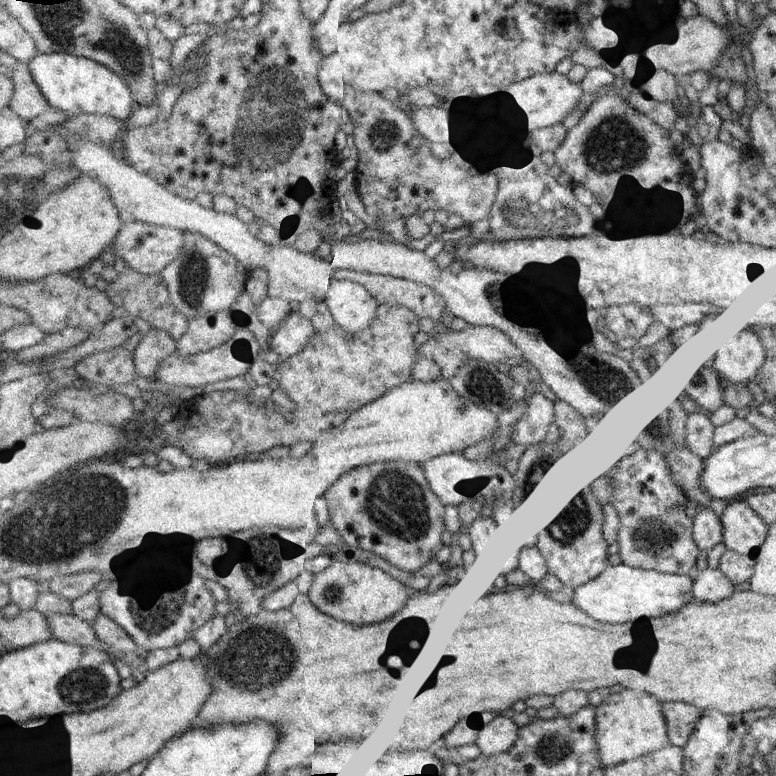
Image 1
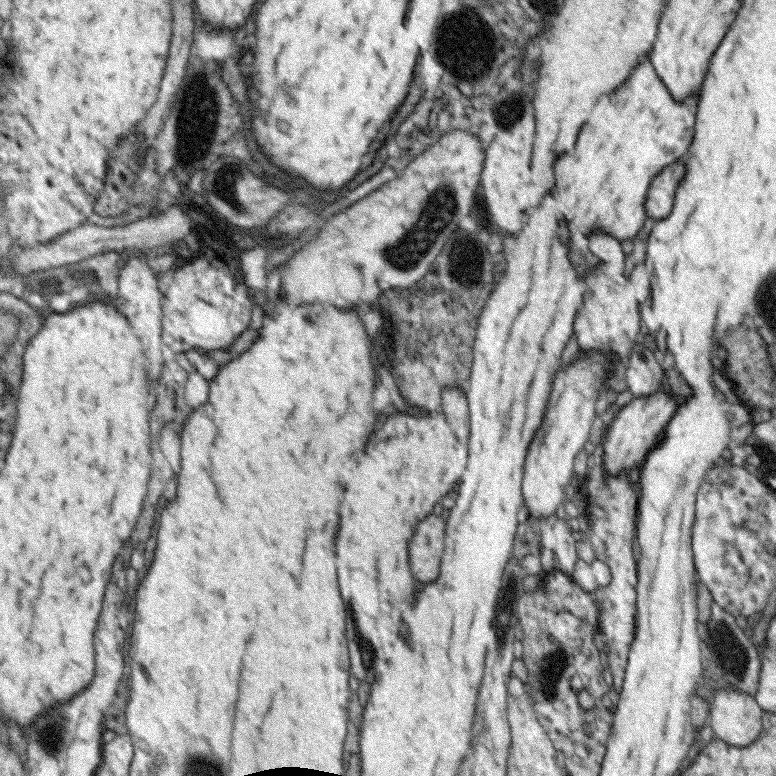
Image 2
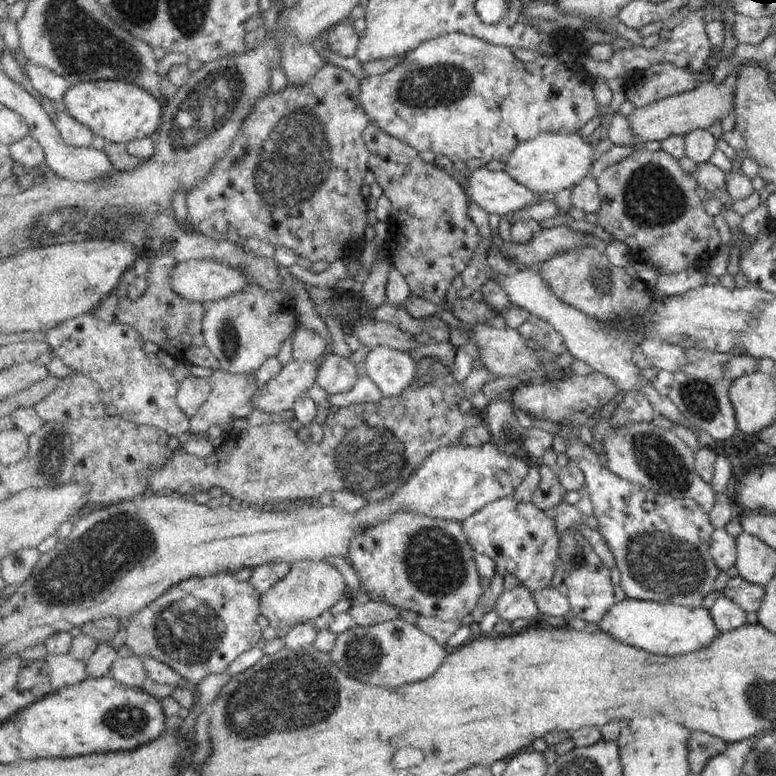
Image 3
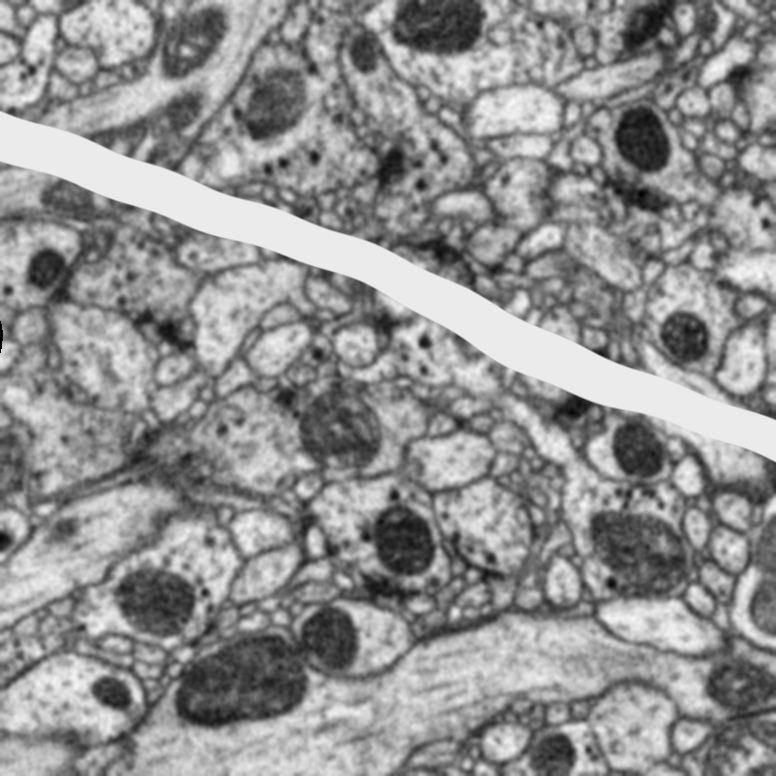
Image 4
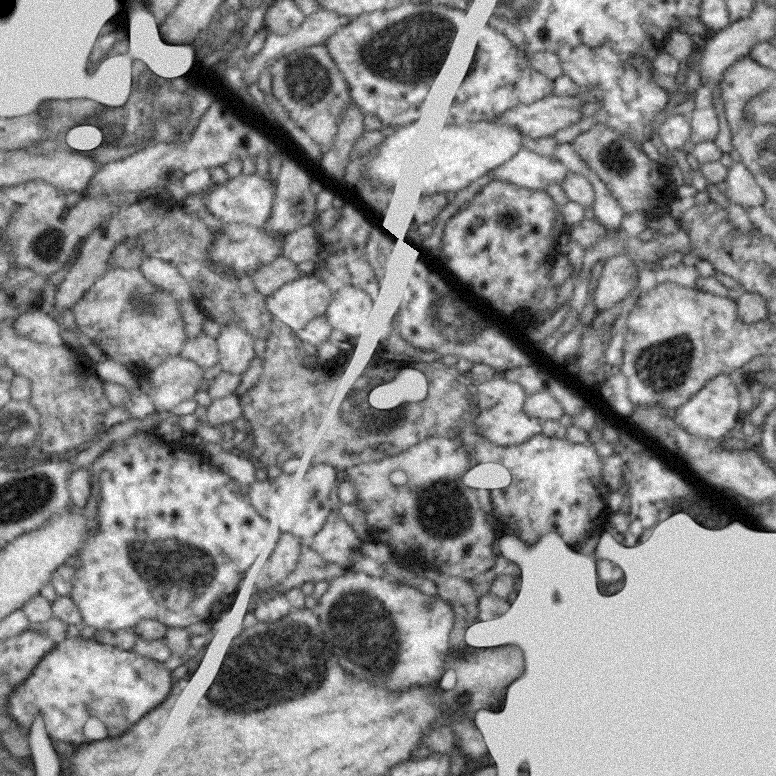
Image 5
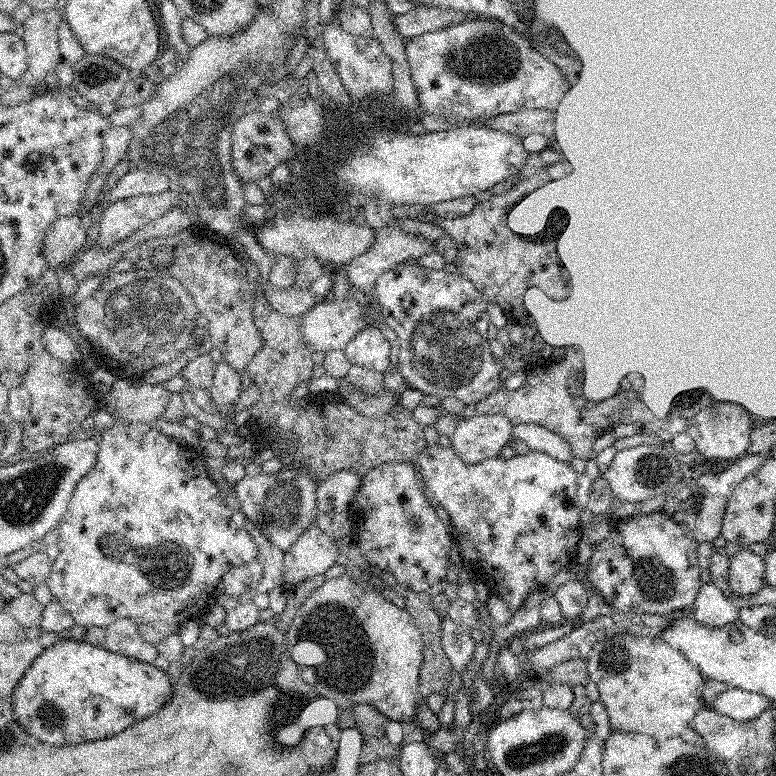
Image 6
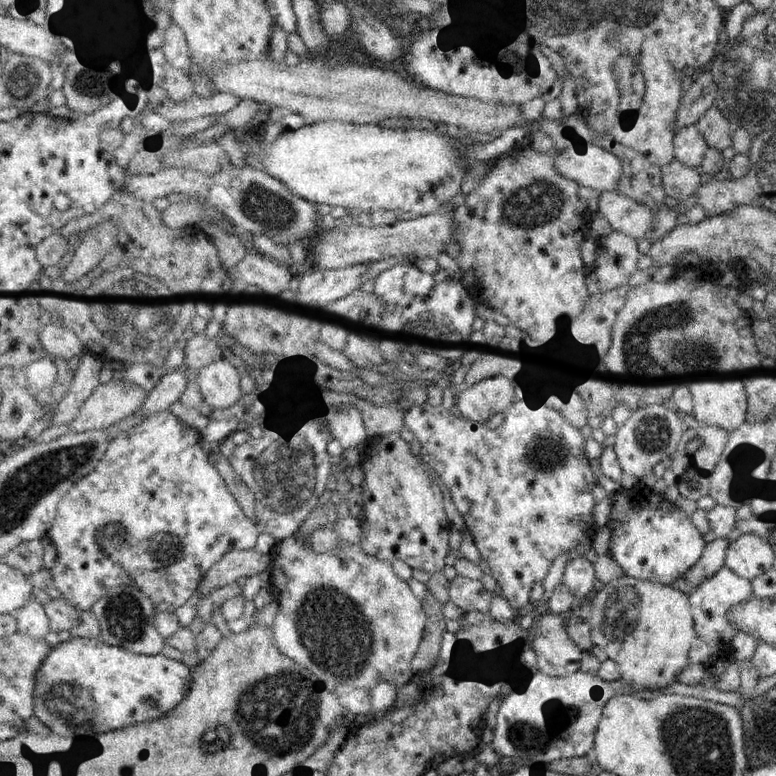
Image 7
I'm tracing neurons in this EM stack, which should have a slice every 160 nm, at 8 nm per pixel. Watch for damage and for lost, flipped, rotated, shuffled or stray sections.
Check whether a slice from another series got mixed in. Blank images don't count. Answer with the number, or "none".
2

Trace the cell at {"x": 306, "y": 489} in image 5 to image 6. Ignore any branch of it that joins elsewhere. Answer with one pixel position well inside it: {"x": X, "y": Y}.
{"x": 284, "y": 504}

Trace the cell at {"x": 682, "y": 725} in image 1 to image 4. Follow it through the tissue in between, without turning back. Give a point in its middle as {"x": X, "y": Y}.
{"x": 686, "y": 736}

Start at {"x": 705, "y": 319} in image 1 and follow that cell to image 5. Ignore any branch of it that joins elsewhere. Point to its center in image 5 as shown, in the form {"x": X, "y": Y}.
{"x": 713, "y": 412}

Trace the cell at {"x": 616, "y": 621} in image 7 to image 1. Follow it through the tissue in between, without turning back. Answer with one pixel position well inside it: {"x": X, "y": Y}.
{"x": 631, "y": 724}

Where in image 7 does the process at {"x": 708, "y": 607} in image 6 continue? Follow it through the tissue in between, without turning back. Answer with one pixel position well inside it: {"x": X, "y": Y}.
{"x": 708, "y": 605}

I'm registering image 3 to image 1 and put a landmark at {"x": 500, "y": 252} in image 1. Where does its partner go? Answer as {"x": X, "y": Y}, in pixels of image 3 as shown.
{"x": 539, "y": 317}

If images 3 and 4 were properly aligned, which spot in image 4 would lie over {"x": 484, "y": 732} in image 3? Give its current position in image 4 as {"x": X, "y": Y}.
{"x": 455, "y": 710}

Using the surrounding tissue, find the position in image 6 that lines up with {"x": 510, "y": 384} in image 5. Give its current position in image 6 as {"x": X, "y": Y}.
{"x": 497, "y": 421}

